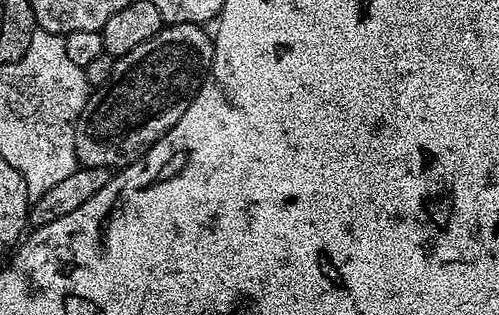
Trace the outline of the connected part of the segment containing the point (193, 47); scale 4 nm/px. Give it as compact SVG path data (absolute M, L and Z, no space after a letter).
M174 22L161 28L149 42L138 44L138 48L116 59L110 80L89 93L78 116L74 148L76 161L81 167L112 170L129 166L139 160L167 130L178 124L182 112L190 108L194 96L200 91L200 85L212 65L214 42L209 31L207 34L204 30L207 29L195 22Z

